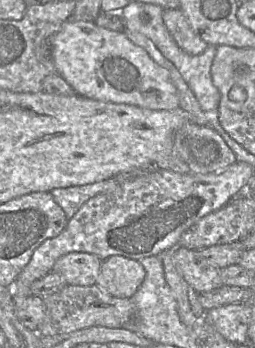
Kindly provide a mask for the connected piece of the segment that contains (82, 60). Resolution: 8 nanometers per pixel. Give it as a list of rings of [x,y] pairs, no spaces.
[[[67,20],[51,41],[52,59],[58,73],[79,96],[129,104],[150,110],[174,110],[179,108],[179,96],[168,71],[159,66],[141,47],[135,45],[122,31],[112,31],[94,22]]]

